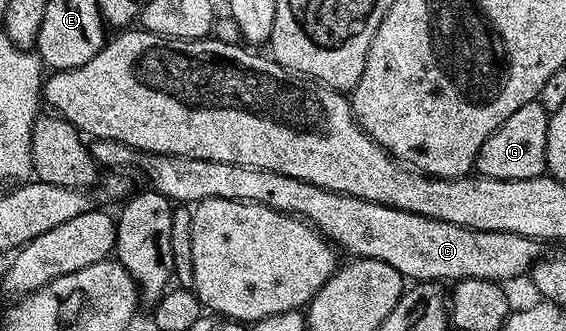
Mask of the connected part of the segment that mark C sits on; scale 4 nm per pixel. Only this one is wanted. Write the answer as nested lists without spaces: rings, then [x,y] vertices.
[[[99,139],[92,144],[93,158],[105,169],[129,169],[141,167],[149,178],[148,186],[171,200],[174,204],[196,205],[208,199],[226,199],[240,203],[267,205],[284,215],[295,215],[304,219],[311,227],[316,227],[334,248],[343,250],[349,257],[378,259],[387,261],[406,280],[432,283],[434,281],[456,281],[459,279],[490,279],[493,283],[508,284],[508,279],[517,279],[521,274],[532,272],[534,263],[542,258],[542,244],[531,237],[519,233],[499,233],[498,231],[476,231],[463,225],[423,217],[403,209],[388,207],[382,203],[372,203],[359,197],[335,193],[295,177],[283,177],[283,173],[271,173],[271,169],[255,169],[255,165],[235,165],[231,161],[211,161],[210,159],[188,159],[182,155],[154,155],[136,151],[134,147],[123,145],[114,139]]]

